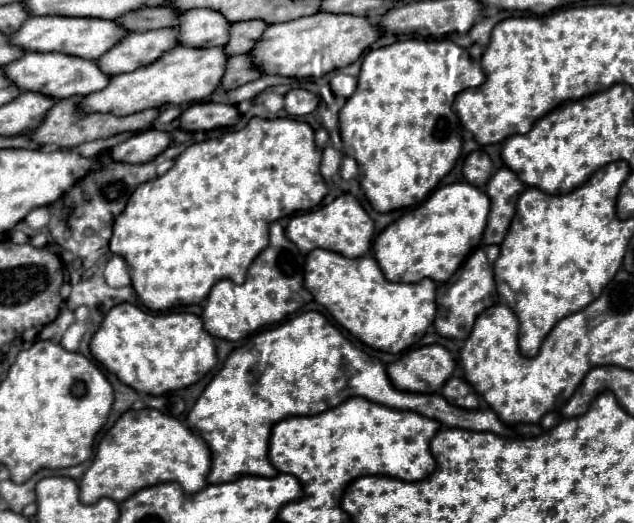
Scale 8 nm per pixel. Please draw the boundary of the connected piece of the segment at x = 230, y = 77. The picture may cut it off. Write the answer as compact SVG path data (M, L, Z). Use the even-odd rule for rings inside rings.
M237 55L237 57L231 57L229 63L227 63L227 71L225 71L225 77L223 77L223 83L221 83L221 89L225 91L231 91L231 89L237 89L249 81L255 81L263 75L263 69L253 61L251 55Z

